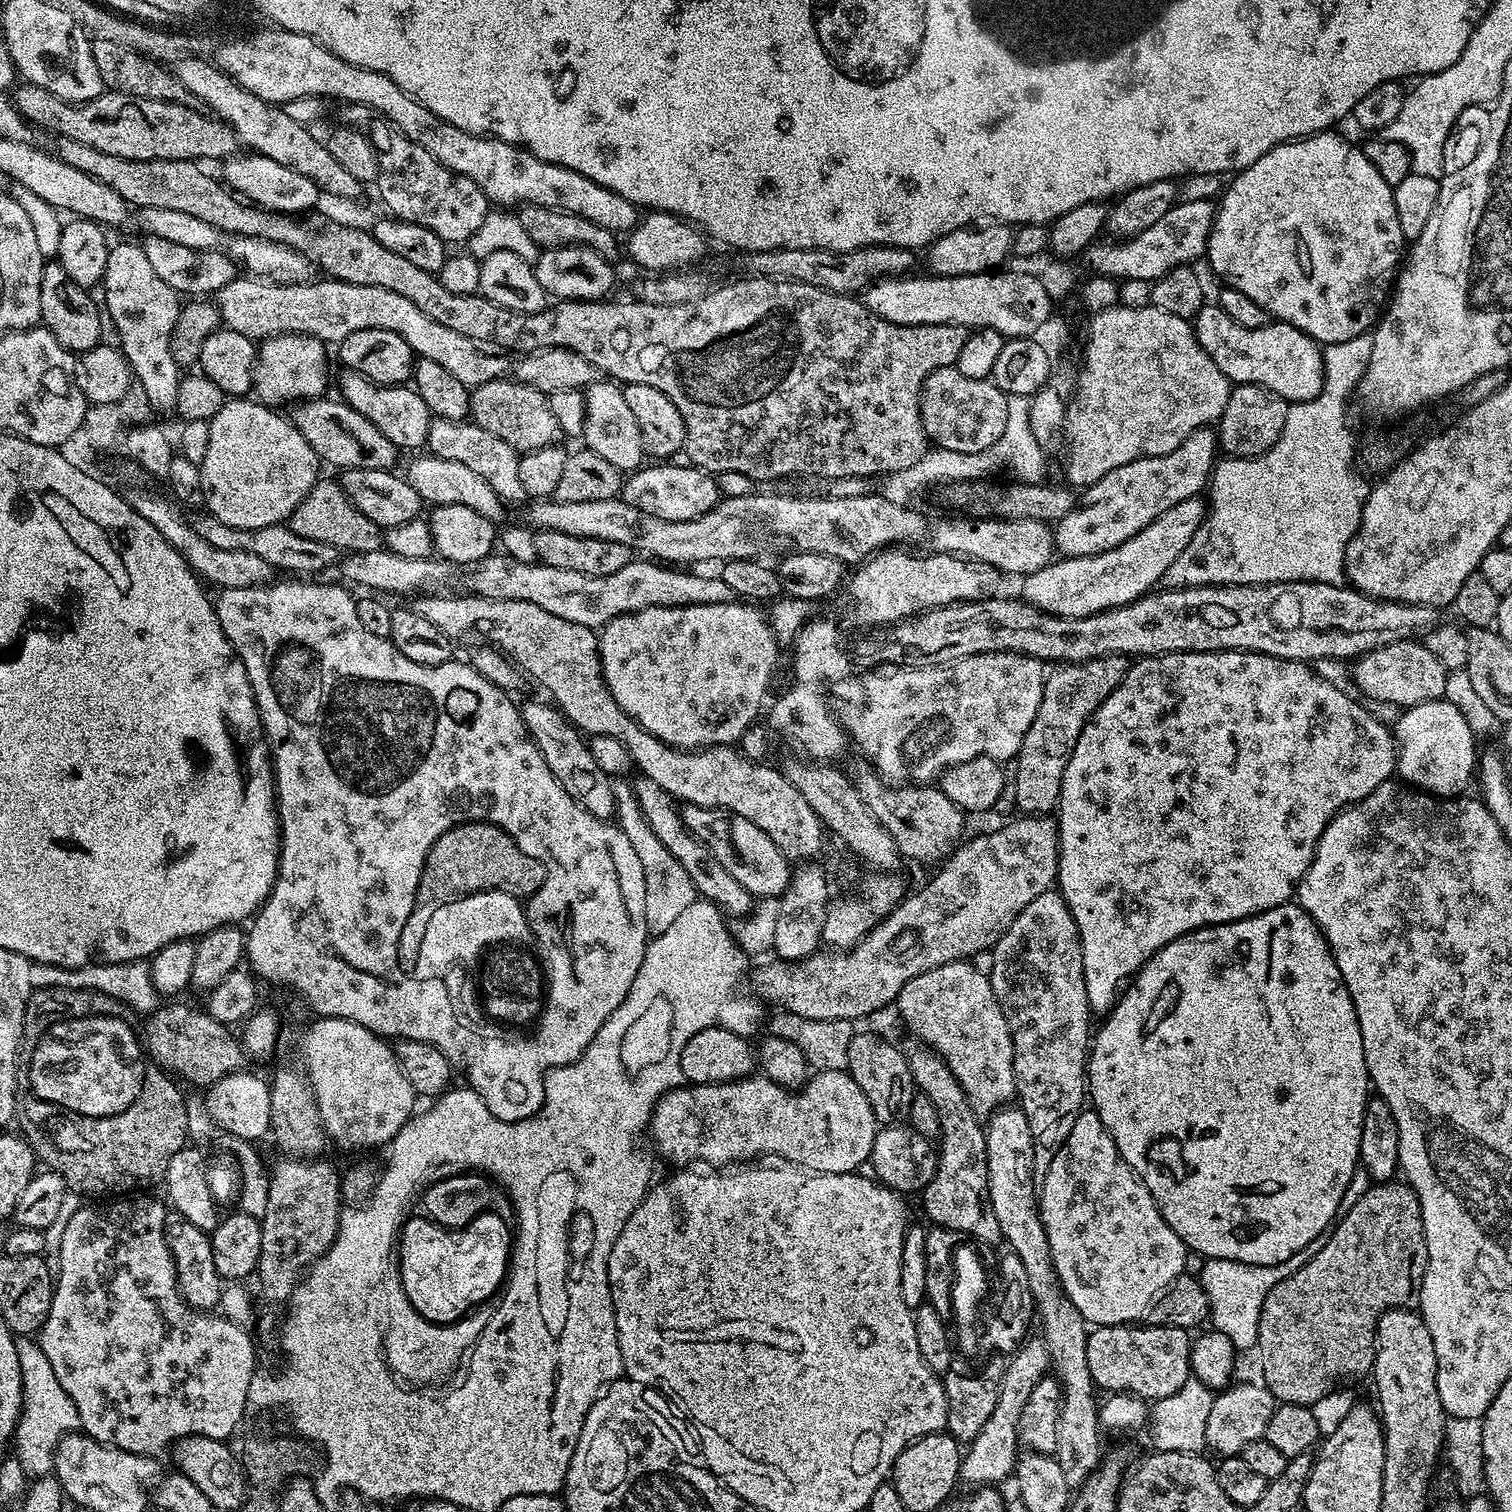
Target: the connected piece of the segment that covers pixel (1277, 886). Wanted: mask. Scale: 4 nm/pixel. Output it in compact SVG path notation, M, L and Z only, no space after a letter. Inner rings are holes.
M1168 652L1165 656L1146 656L1137 659L1129 667L1128 673L1124 675L1122 682L1116 689L1092 711L1092 716L1086 722L1082 734L1078 734L1078 742L1074 742L1070 762L1066 762L1066 770L1062 774L1060 801L1056 803L1054 819L1056 832L1060 836L1060 857L1058 858L1055 887L1058 889L1060 897L1066 902L1066 906L1078 926L1078 934L1082 942L1082 974L1086 984L1086 1001L1089 1003L1089 1010L1093 1017L1107 1017L1121 995L1122 989L1140 971L1143 964L1155 952L1162 950L1178 937L1184 936L1187 932L1194 932L1198 928L1245 920L1247 916L1256 916L1259 912L1277 908L1279 904L1289 903L1297 895L1300 879L1306 874L1316 853L1316 844L1322 838L1328 823L1339 812L1343 812L1348 805L1357 804L1362 798L1366 798L1374 790L1378 790L1378 786L1393 779L1396 772L1396 742L1389 725L1387 728L1378 717L1371 716L1358 701L1351 700L1350 697L1348 692L1343 692L1338 687L1332 686L1325 678L1320 677L1315 667L1309 666L1303 660L1283 660L1277 656L1263 656L1260 652Z

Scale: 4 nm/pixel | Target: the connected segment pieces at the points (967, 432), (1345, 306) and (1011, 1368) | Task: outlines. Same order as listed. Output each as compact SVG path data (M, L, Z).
M955 365L939 367L923 382L920 417L929 441L938 448L959 453L980 453L998 442L1009 414L1007 393L991 379L970 378Z
M1325 130L1314 136L1279 144L1277 148L1271 148L1262 158L1258 158L1258 162L1254 162L1249 168L1235 173L1229 179L1232 181L1229 182L1224 197L1218 200L1206 253L1206 261L1208 260L1209 266L1212 267L1213 274L1224 280L1220 282L1234 290L1242 290L1242 294L1246 294L1246 298L1251 298L1253 302L1258 302L1258 306L1262 306L1262 310L1266 310L1273 321L1302 330L1321 346L1350 342L1350 338L1365 335L1377 323L1394 287L1402 257L1406 252L1406 241L1402 226L1398 222L1398 210L1394 210L1393 185L1388 184L1386 178L1378 174L1378 170L1374 170L1374 162L1366 158L1363 147L1356 145L1355 148L1350 141L1343 140L1334 133L1335 131Z
M1029 1338L1021 1344L1018 1351L1007 1357L1005 1364L1008 1365L1005 1366L1004 1373L999 1373L998 1376L998 1402L994 1402L994 1410L990 1413L990 1418L982 1426L982 1430L967 1445L960 1461L960 1480L963 1483L972 1484L968 1486L1000 1486L1000 1483L1007 1476L1009 1479L1015 1473L1018 1453L1022 1448L1018 1418L1022 1418L1022 1409L1026 1406L1027 1400L1030 1399L1034 1386L1038 1386L1038 1382L1049 1375L1048 1347L1044 1344L1043 1339Z

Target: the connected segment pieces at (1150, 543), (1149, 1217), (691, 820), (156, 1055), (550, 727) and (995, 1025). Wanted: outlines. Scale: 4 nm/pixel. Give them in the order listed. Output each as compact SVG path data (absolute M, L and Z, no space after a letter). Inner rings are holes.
M1191 496L1186 502L1178 502L1178 506L1166 510L1153 523L1113 550L1053 560L1042 570L1023 577L1021 597L1036 609L1058 617L1093 616L1108 608L1139 600L1163 579L1174 558L1186 550L1190 538L1194 538L1204 520L1205 511L1205 501L1200 496Z
M1082 1110L1074 1118L1066 1142L1054 1154L1039 1185L1038 1203L1060 1284L1089 1325L1131 1325L1139 1321L1136 1319L1139 1316L1141 1319L1153 1301L1185 1271L1186 1249L1182 1238L1170 1230L1150 1190L1146 1190L1132 1173L1132 1167L1118 1154L1114 1138L1110 1138L1096 1112ZM1092 1284L1100 1292L1092 1292Z
M684 804L680 816L688 833L705 844L711 856L718 858L718 862L722 862L726 871L738 881L738 886L745 888L752 897L779 898L788 889L793 873L788 857L774 846L765 832L750 822L750 818L742 818L742 814L728 812L725 808L703 808L693 804Z
M164 1002L147 1017L142 1040L146 1052L168 1072L173 1072L181 1081L189 1080L192 1084L211 1086L230 1074L245 1067L246 1053L243 1043L231 1027L209 1016L207 1011L191 1008L180 1002Z
M528 700L519 705L520 717L524 719L530 738L538 746L538 750L542 750L542 758L546 758L546 766L550 766L550 774L558 778L562 790L566 790L566 794L570 794L570 798L574 798L574 802L578 802L582 810L594 814L594 818L611 821L616 812L616 792L612 789L611 778L604 773L603 766L588 749L589 741L580 729L568 723L559 708L548 704L543 704L540 700Z
M955 960L949 964L938 966L932 972L918 974L918 978L910 978L906 986L895 998L894 1008L900 1011L904 1024L911 1035L922 1044L933 1048L946 1062L950 1074L958 1080L958 1086L966 1094L970 1106L977 1116L987 1118L993 1112L1011 1105L1016 1100L1016 1075L1014 1074L1014 1046L1010 1026L1003 1016L1002 1008L991 989L989 977L975 968L975 963L968 960Z

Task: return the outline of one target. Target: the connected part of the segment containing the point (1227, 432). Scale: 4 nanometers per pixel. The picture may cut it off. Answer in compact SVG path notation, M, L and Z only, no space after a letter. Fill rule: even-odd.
M1238 384L1228 395L1226 410L1222 410L1215 429L1218 448L1228 456L1241 456L1247 460L1253 456L1260 456L1278 442L1282 434L1282 426L1286 426L1286 414L1289 401L1282 399L1278 394L1266 390L1257 384Z

